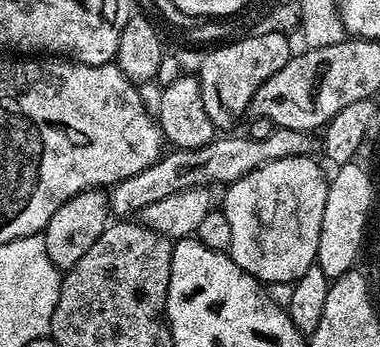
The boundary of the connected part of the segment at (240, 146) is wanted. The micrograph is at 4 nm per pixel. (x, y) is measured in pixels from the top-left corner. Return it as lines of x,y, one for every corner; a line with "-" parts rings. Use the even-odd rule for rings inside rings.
274,128
271,131
271,134
258,139
215,136
208,144
195,150
174,148
163,153
157,162
136,172
136,176
128,176
114,183
108,194
111,215
115,219
122,220
148,208
148,204
156,204
156,200
164,200
164,196
172,196
181,190
191,190
194,186
215,184
214,182
229,184
248,176
248,172
266,162
275,162
281,158
297,158
311,153
310,149
313,148
314,142
307,131
281,128

